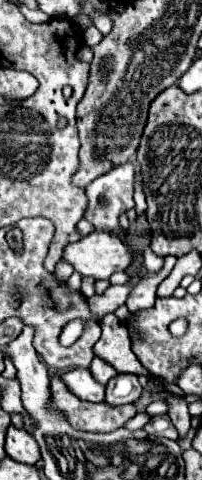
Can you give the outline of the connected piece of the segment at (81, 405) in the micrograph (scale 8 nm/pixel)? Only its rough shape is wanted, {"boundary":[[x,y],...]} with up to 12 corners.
{"boundary":[[51,378],[51,406],[73,428],[113,432],[137,414],[135,404],[109,406],[75,398]]}

